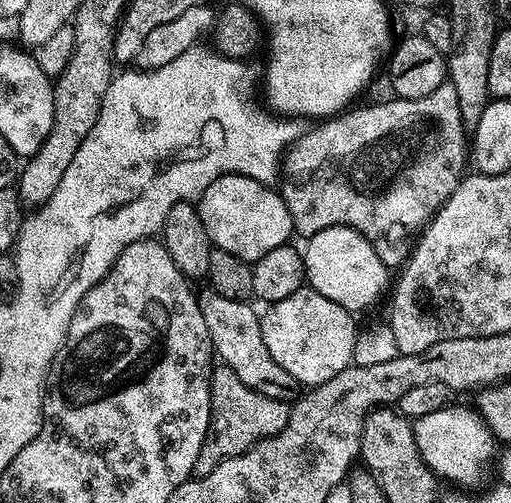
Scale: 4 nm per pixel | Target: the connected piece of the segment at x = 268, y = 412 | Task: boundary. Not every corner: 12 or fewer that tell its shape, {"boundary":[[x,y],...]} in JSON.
{"boundary":[[235,369],[209,375],[209,432],[193,475],[209,475],[289,423]]}

